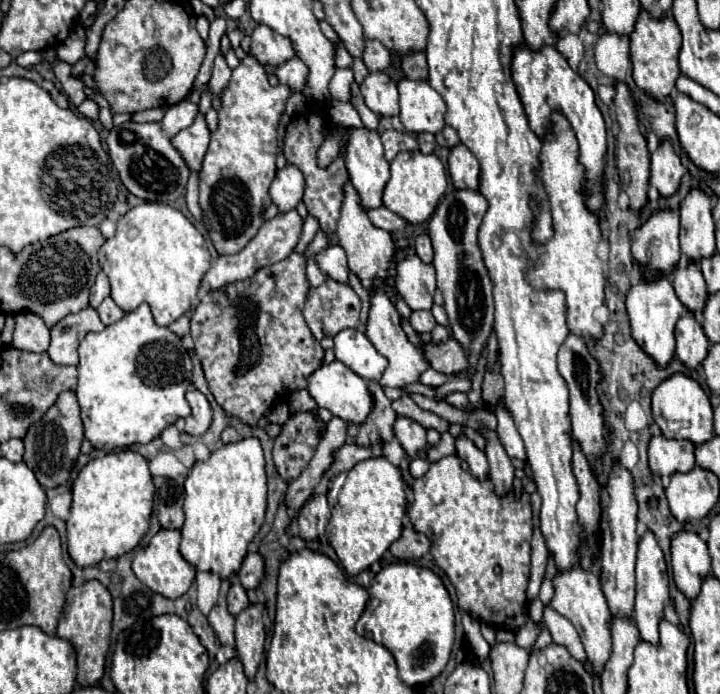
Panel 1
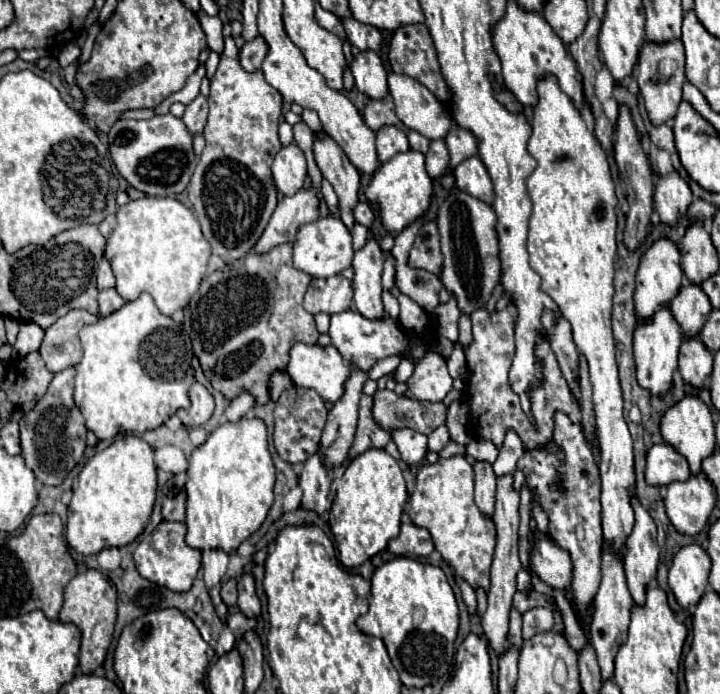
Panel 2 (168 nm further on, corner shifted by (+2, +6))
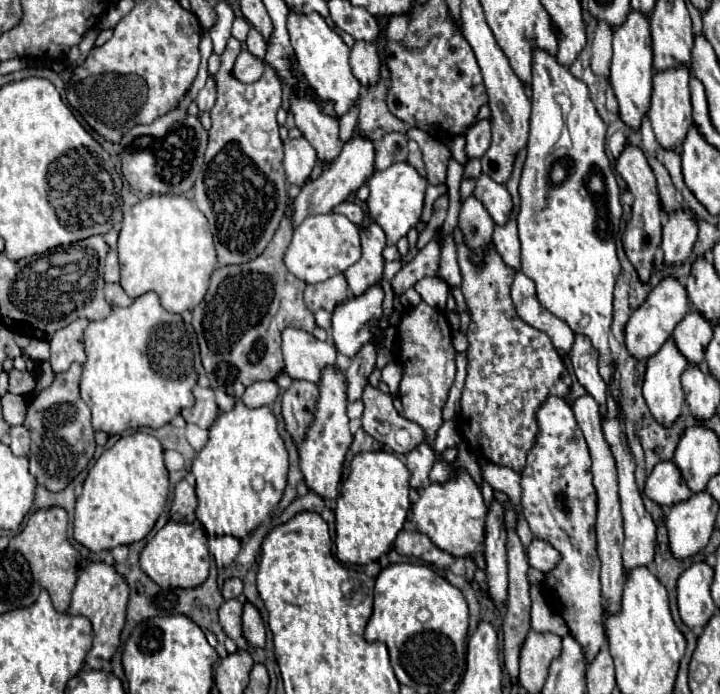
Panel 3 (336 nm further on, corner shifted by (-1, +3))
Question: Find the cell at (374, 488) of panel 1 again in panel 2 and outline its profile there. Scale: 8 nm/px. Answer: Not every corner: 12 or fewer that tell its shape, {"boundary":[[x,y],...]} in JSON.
{"boundary":[[371,448],[331,484],[329,526],[347,568],[399,534],[399,462]]}

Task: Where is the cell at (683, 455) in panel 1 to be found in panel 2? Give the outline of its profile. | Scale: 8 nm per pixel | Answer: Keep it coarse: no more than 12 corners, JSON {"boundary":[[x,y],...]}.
{"boundary":[[673,446],[647,452],[645,480],[663,486],[689,478],[691,470]]}

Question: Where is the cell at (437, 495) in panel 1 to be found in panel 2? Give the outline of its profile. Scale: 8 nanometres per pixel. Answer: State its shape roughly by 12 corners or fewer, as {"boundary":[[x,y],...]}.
{"boundary":[[465,456],[417,472],[407,514],[473,590],[497,530]]}

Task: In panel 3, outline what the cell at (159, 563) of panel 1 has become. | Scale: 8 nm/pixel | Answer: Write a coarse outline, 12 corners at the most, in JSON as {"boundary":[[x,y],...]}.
{"boundary":[[168,521],[140,565],[160,587],[192,589],[210,571],[202,525]]}

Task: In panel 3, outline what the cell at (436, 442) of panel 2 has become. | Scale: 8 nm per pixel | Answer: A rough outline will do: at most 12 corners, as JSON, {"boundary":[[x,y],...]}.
{"boundary":[[446,421],[436,435],[434,451],[442,453],[462,441],[456,421]]}

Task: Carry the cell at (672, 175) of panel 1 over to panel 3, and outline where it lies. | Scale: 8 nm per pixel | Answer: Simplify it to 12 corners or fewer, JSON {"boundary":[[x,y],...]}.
{"boundary":[[674,211],[662,229],[666,265],[684,265],[698,225]]}

